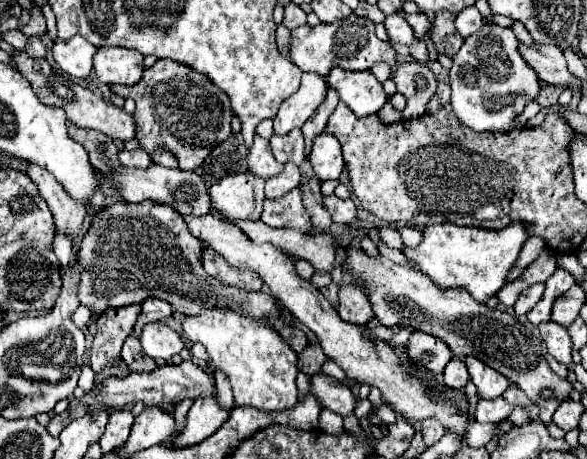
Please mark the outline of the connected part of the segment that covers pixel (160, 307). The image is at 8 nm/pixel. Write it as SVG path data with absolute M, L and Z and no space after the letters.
M148 298L142 302L142 314L138 316L138 322L134 326L134 332L132 336L140 338L140 332L146 324L150 322L158 322L158 320L166 320L172 316L172 306L164 300L158 300L158 298Z

